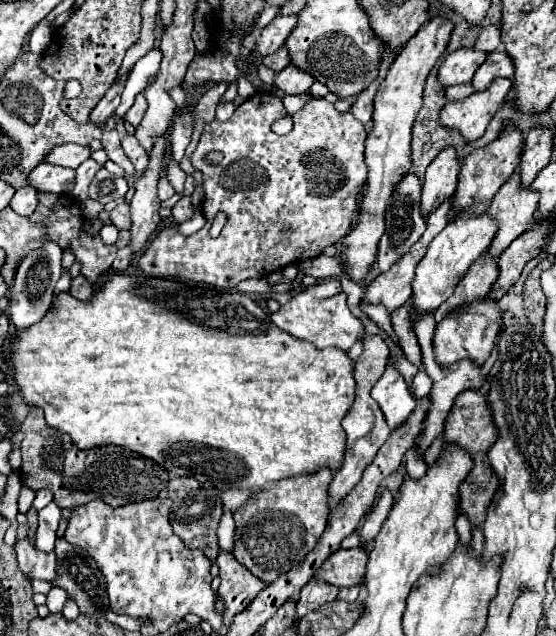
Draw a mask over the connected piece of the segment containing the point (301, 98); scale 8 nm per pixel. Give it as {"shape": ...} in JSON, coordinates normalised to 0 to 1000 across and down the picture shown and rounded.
{"shape":[[[538,148],[538,151],[513,151],[513,154],[509,154],[509,167],[513,167],[513,173],[516,173],[520,179],[527,179],[527,176],[538,176],[538,173],[541,173],[541,167],[556,160],[556,154],[559,154],[559,148]]]}

